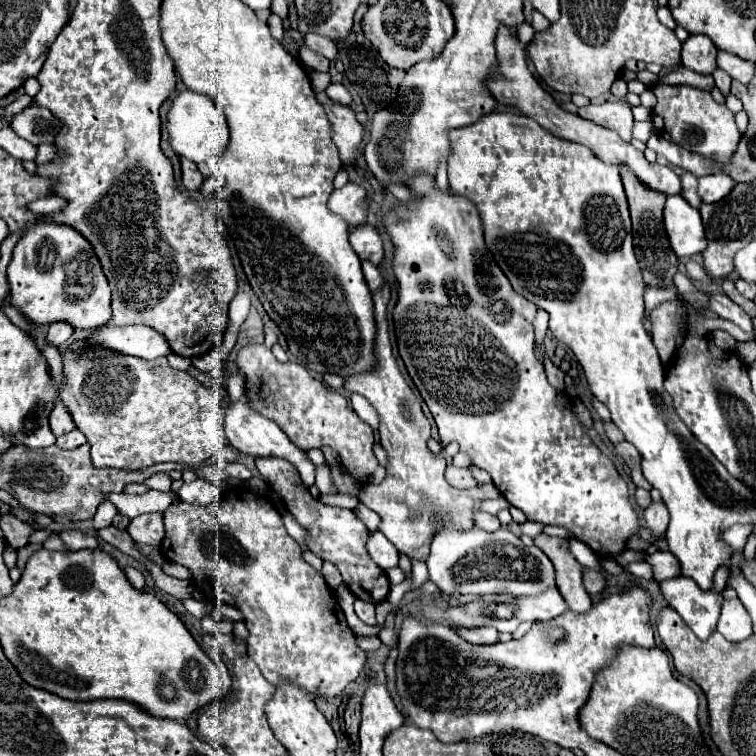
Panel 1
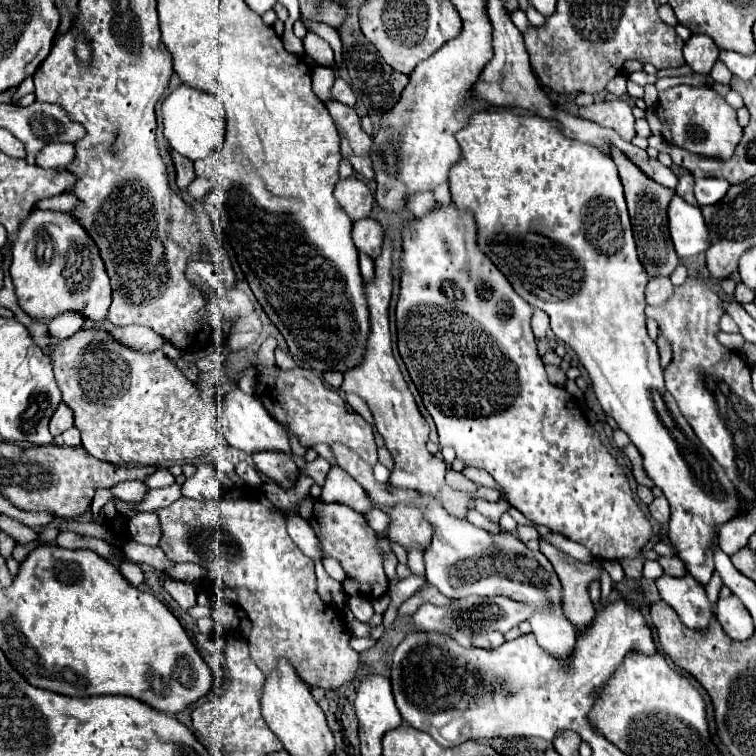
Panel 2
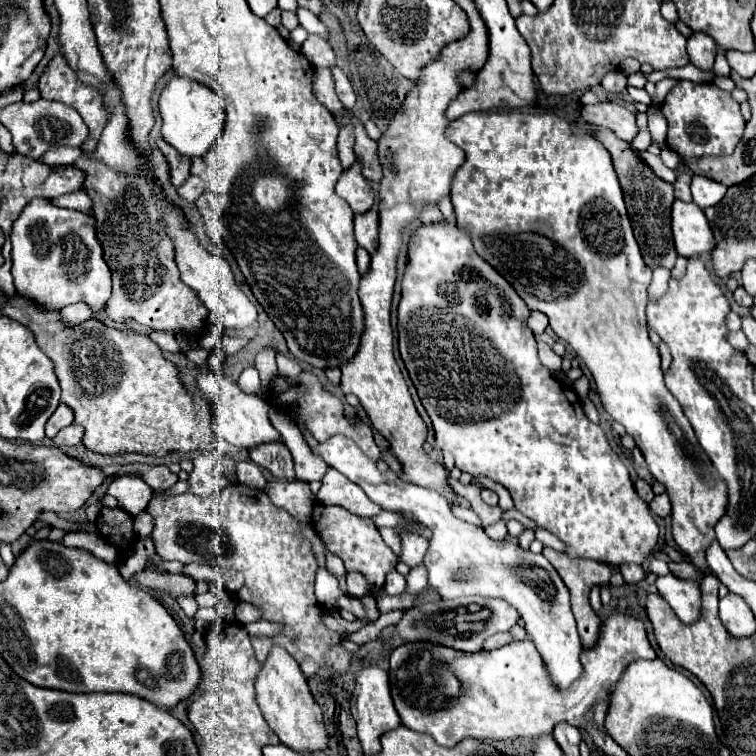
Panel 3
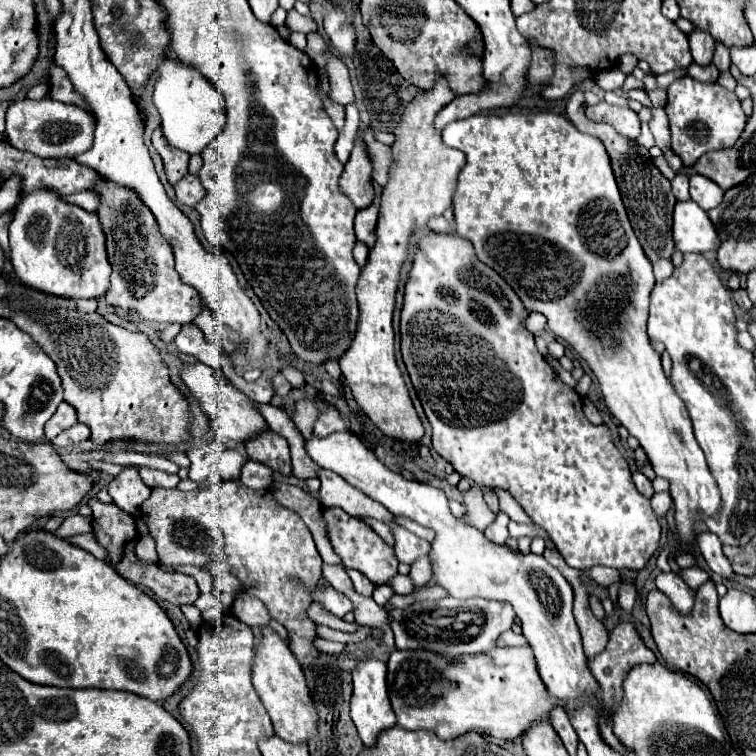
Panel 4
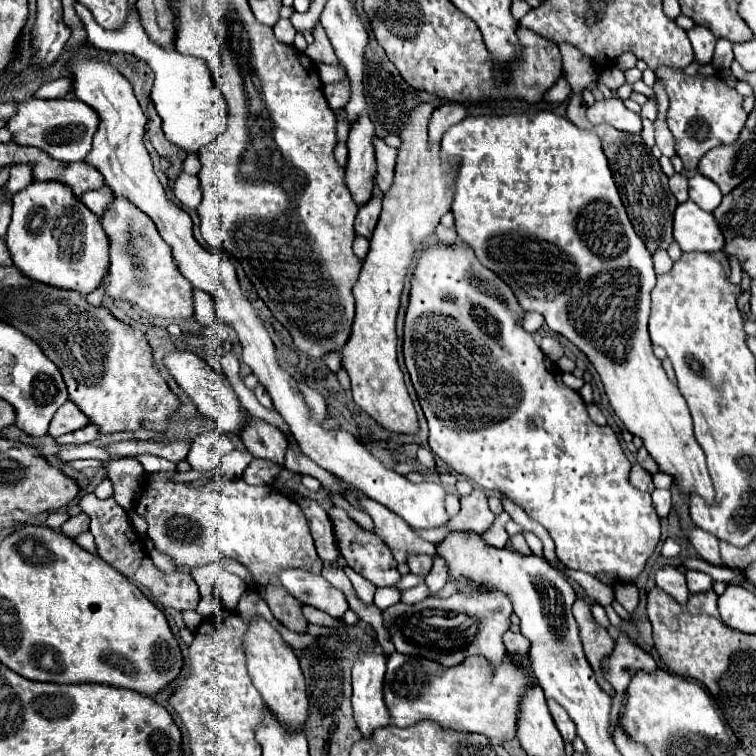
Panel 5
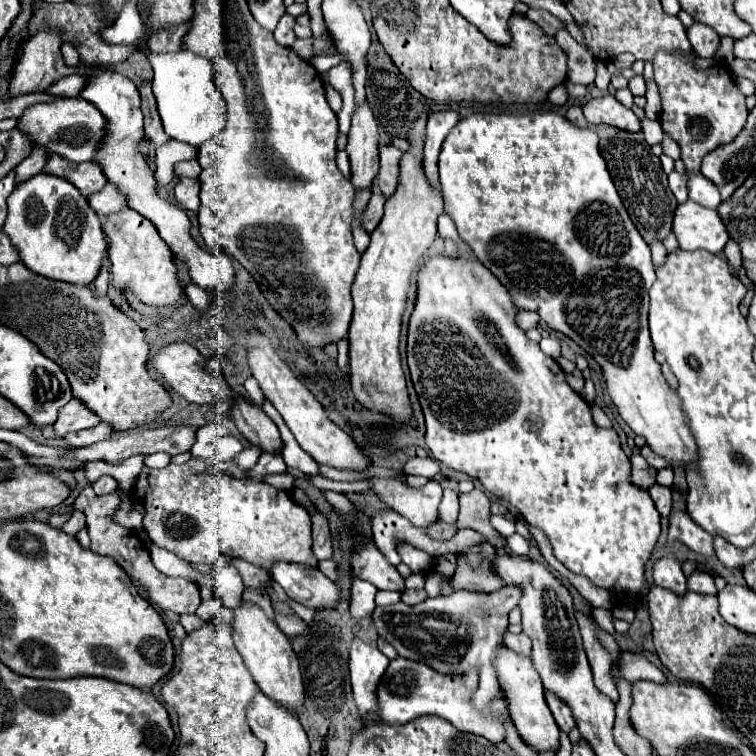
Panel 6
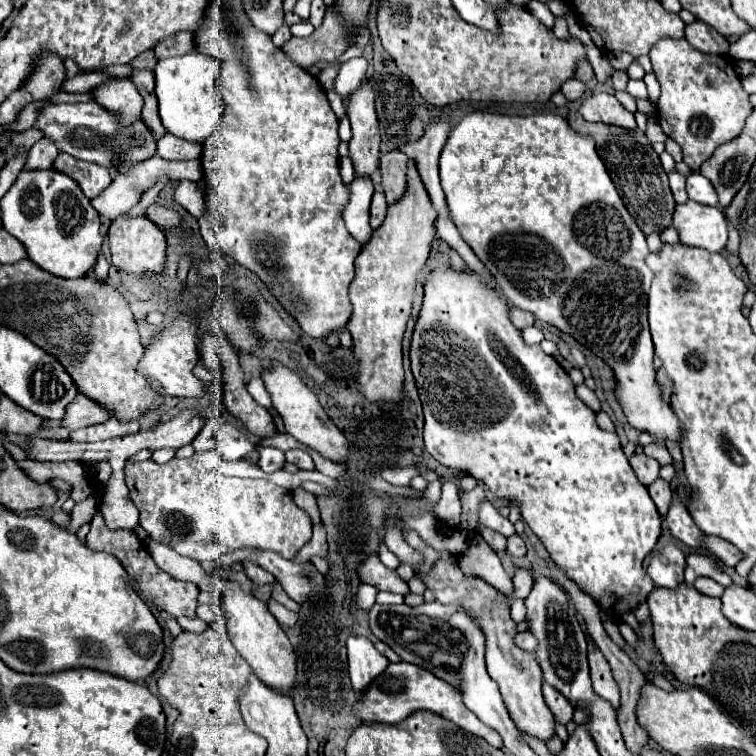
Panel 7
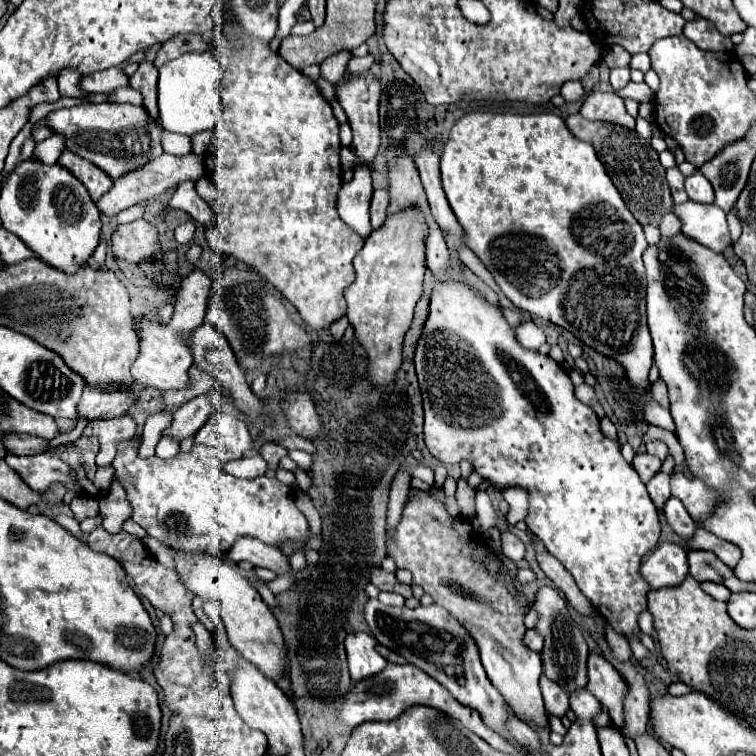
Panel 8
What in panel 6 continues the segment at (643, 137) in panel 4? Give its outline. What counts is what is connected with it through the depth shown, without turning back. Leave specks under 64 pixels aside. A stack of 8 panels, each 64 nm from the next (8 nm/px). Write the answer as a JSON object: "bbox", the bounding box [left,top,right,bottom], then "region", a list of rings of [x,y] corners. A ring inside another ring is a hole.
{"bbox":[641,117,663,146],"region":[[[645,117],[641,121],[641,131],[649,146],[659,144],[662,141],[663,130],[659,119],[651,120]]]}

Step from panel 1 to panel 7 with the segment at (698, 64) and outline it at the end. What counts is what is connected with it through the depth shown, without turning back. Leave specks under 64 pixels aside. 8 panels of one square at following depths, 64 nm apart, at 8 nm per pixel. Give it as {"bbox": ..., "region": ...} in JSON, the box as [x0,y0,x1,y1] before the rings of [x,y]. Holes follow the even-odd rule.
{"bbox":[686,20,728,54],"region":[[[696,20],[686,26],[686,40],[702,54],[728,54],[728,42],[712,26]]]}

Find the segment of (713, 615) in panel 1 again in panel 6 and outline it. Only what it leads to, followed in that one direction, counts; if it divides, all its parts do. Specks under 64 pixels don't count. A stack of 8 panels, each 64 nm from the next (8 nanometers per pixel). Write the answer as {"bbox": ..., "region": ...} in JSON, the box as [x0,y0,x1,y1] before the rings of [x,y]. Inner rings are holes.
{"bbox":[654,556,686,596],"region":[[[674,556],[660,558],[654,564],[654,582],[662,588],[672,590],[678,596],[684,596],[686,594],[686,576],[680,566],[682,564]]]}

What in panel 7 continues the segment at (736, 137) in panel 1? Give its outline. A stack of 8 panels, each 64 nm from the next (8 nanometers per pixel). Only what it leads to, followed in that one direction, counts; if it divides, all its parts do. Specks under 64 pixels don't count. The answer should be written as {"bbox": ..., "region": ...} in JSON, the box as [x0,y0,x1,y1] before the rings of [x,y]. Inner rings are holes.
{"bbox":[650,38,752,172],"region":[[[684,38],[682,40],[662,40],[650,50],[650,60],[654,74],[660,82],[662,94],[658,100],[658,122],[668,138],[682,146],[684,162],[692,172],[698,172],[702,162],[712,156],[712,152],[730,140],[734,140],[746,118],[752,112],[748,94],[740,86],[740,78],[734,70],[734,62],[720,62],[720,56],[704,56],[696,52]]]}

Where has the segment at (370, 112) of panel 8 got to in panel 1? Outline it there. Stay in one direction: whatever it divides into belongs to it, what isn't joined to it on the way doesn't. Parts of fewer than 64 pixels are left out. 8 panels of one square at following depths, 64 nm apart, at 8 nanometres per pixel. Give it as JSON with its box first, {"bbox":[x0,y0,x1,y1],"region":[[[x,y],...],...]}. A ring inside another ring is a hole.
{"bbox":[328,184,368,228],"region":[[[346,184],[340,190],[334,190],[328,200],[328,210],[338,214],[350,228],[362,226],[368,214],[368,196],[362,186]]]}

